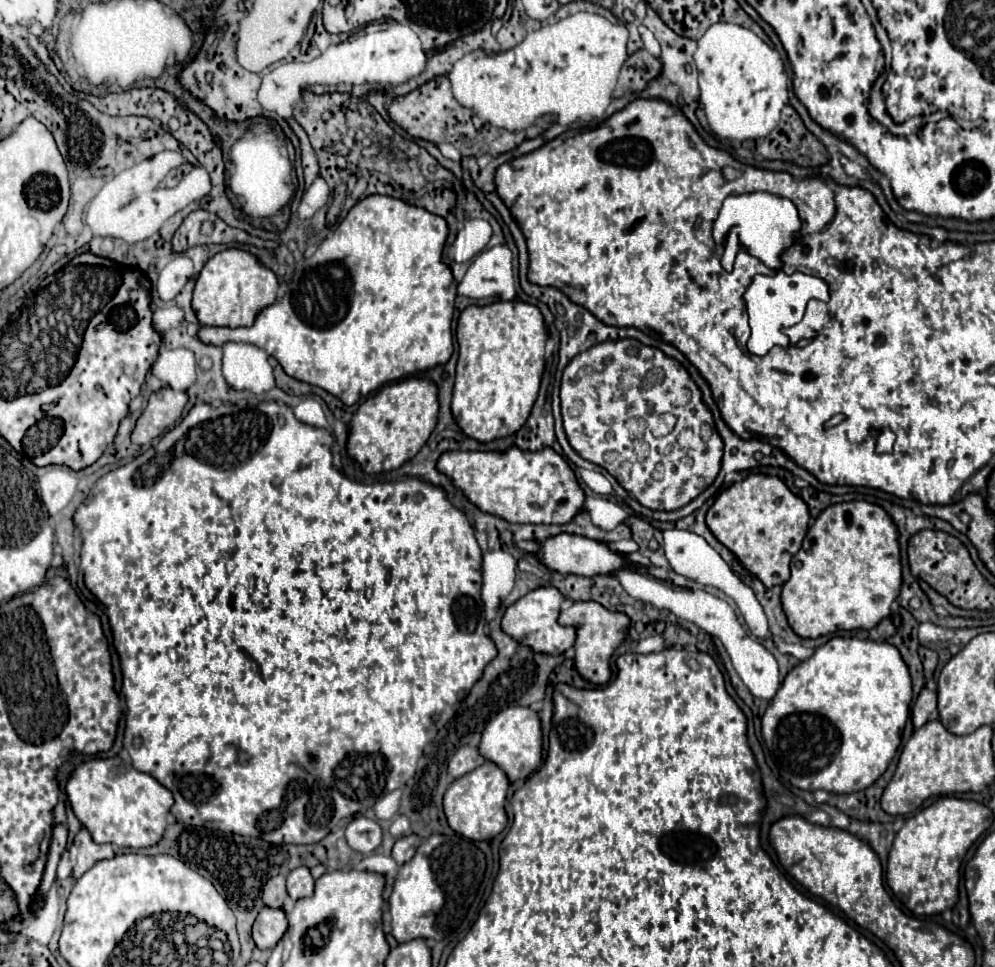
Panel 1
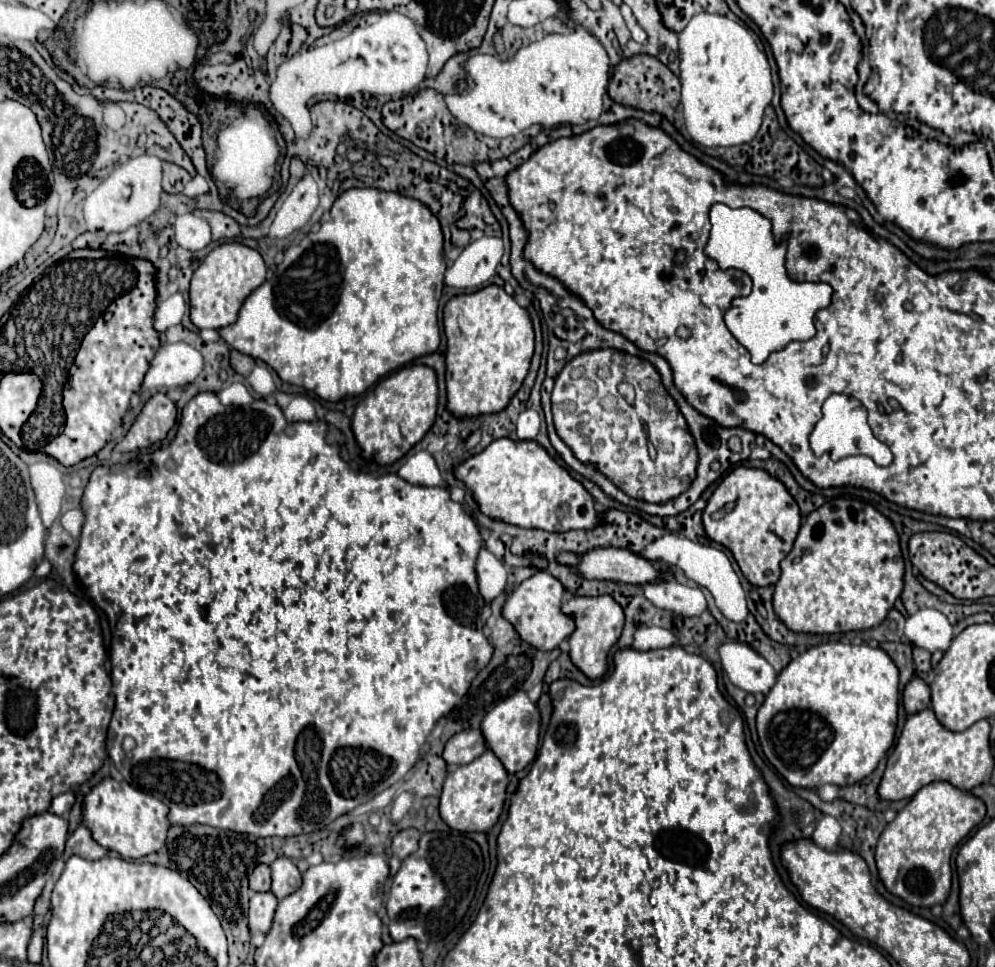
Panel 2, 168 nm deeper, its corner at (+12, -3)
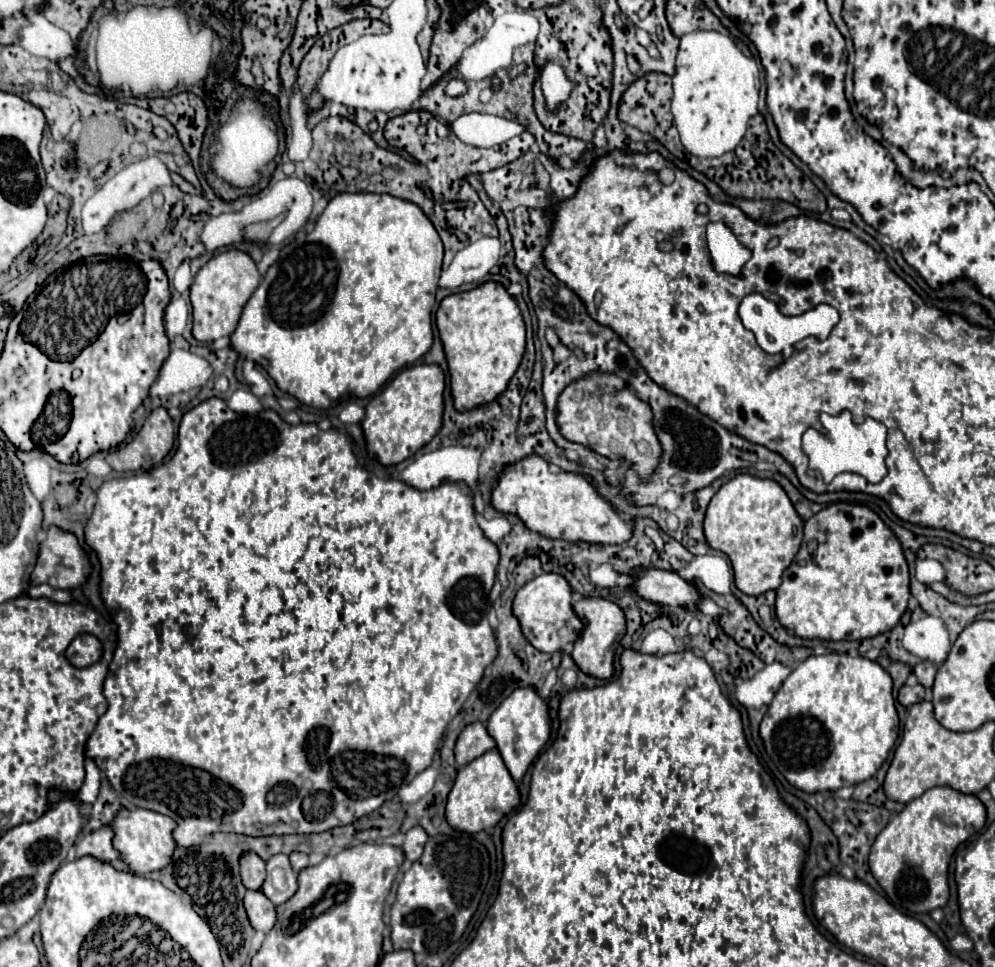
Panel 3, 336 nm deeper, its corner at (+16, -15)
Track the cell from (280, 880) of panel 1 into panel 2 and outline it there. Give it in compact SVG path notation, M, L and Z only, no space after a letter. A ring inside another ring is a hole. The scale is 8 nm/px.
M256 866L256 870L250 876L250 888L254 892L268 892L270 890L270 866Z

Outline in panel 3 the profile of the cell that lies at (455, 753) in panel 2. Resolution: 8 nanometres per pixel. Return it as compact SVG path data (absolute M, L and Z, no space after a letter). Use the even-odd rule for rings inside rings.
M480 722L468 724L456 742L456 750L454 750L456 762L468 764L492 748L496 748L496 742L492 740L492 736L488 736L486 724Z

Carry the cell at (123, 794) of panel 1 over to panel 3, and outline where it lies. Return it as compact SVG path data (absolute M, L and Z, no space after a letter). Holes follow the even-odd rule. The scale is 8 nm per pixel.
M120 810L116 820L112 822L114 828L114 848L122 854L124 862L136 872L136 874L148 874L166 868L172 862L172 852L176 848L176 842L172 838L172 830L176 828L176 822L164 814L152 812L152 810Z

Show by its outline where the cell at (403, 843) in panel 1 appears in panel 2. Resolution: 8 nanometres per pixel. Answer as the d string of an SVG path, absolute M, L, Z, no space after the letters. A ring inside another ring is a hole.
M408 828L408 830L402 830L394 836L392 844L390 844L390 850L392 854L398 858L398 860L404 860L406 856L410 856L412 852L416 852L418 848L418 838L420 838L420 832L414 830L414 828Z

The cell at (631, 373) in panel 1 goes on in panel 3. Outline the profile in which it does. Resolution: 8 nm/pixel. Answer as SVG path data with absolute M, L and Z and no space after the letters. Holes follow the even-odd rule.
M588 374L572 382L558 398L558 424L568 440L588 444L608 458L624 458L640 476L650 474L658 462L660 446L652 432L652 412L618 376Z

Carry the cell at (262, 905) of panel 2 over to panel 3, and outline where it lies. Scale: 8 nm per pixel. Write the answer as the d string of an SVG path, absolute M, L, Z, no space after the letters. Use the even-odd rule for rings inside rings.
M246 890L244 908L248 912L250 924L256 930L270 932L276 924L276 906L260 890Z

